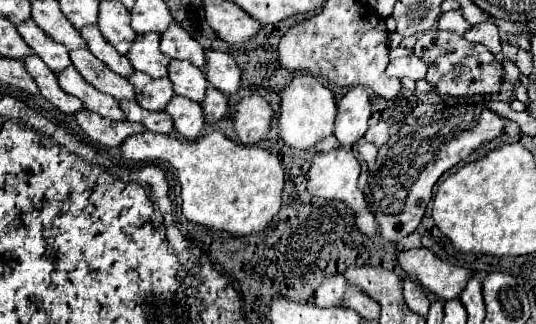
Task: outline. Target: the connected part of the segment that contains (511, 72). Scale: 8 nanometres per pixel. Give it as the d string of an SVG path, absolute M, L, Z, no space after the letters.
M500 55L500 63L502 63L502 67L504 67L504 73L506 73L506 77L504 79L508 79L510 83L520 83L520 79L518 79L518 67L512 63L512 61L506 61L506 57L502 57Z

